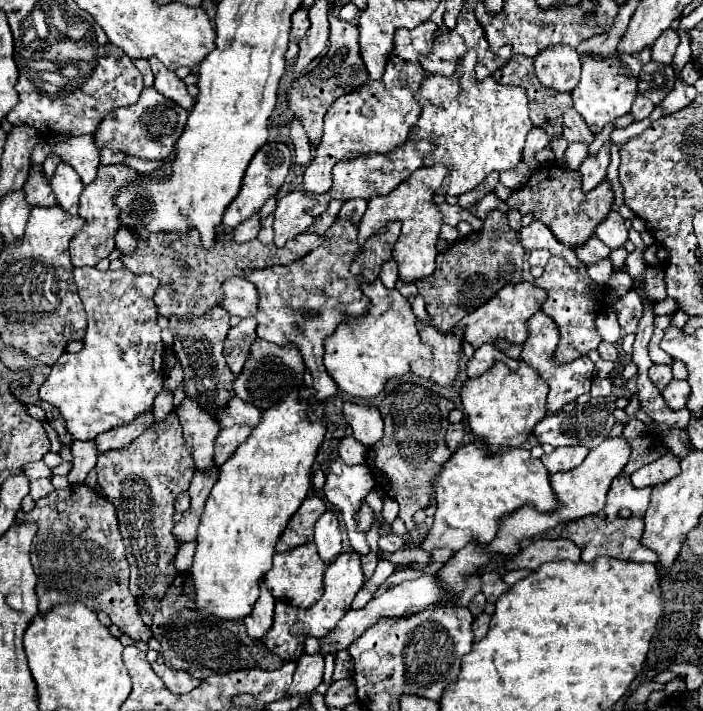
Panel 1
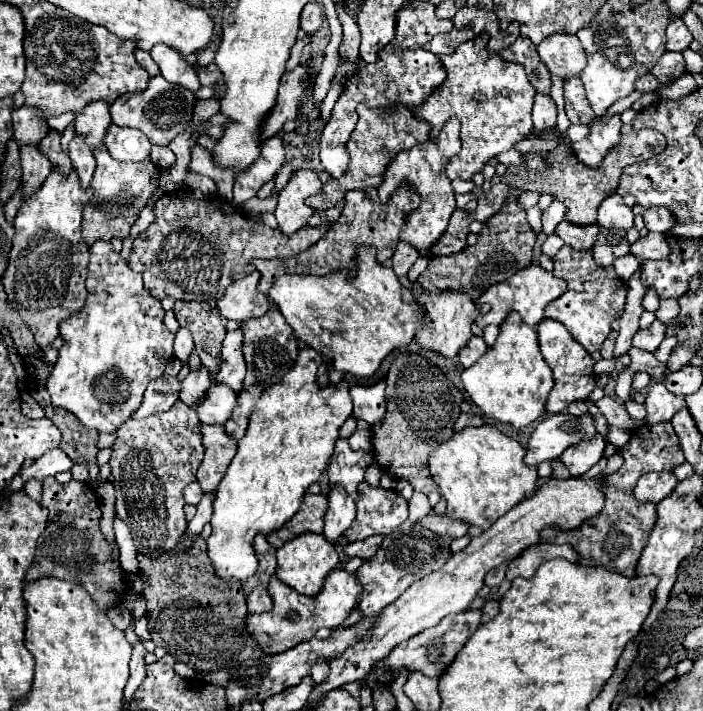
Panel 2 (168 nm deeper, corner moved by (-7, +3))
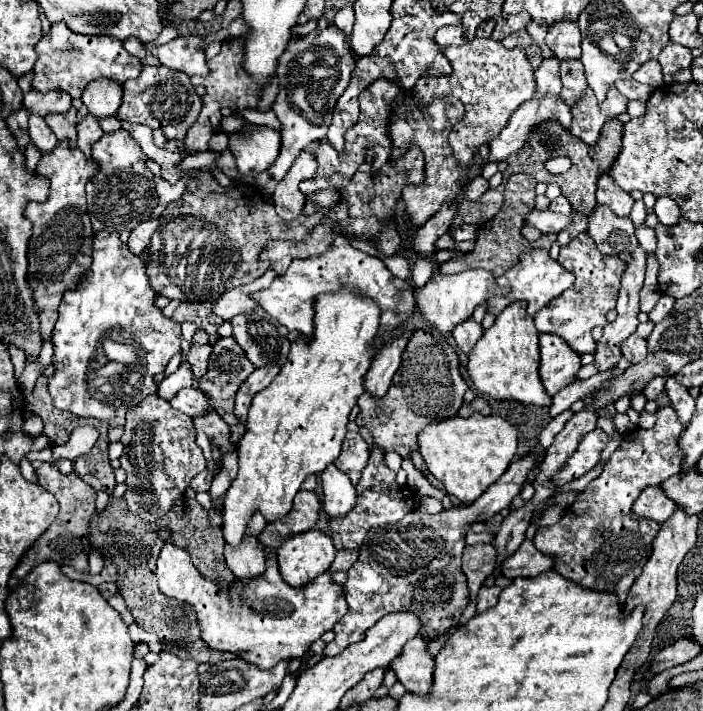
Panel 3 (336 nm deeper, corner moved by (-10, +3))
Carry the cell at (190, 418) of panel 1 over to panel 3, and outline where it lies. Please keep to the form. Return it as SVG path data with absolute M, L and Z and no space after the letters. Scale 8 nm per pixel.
M190 342L190 350L188 350L188 354L186 354L186 360L190 362L190 366L192 366L192 370L194 370L194 380L200 380L202 374L206 374L210 352L212 352L212 346L210 346L210 344Z

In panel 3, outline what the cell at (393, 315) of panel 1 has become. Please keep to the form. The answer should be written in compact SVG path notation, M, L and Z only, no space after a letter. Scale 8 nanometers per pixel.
M334 234L334 240L330 244L330 250L326 250L320 256L310 256L306 260L292 260L290 268L286 270L286 274L276 276L274 282L270 284L270 288L260 290L254 294L254 300L258 302L260 308L264 308L272 318L276 318L282 326L286 326L290 332L300 332L304 336L312 336L314 330L314 296L318 296L320 292L334 292L342 286L358 286L368 298L372 298L380 310L380 332L386 330L394 330L398 324L402 324L404 320L408 320L412 316L412 308L416 304L414 300L414 288L406 282L396 278L382 260L368 256L356 248L352 248L348 244L348 238L344 234Z

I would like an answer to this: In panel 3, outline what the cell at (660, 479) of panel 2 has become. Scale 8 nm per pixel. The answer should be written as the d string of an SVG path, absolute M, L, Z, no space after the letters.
M650 486L646 488L640 498L634 502L632 512L640 518L648 518L654 522L666 522L672 512L676 510L676 504L658 488L658 486Z

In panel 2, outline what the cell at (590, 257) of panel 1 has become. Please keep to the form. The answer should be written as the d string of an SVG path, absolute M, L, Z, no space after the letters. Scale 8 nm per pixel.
M563 220L555 234L571 248L575 250L591 250L591 246L595 244L595 238L599 234L599 226L597 224L589 224L589 226L575 226L567 220Z

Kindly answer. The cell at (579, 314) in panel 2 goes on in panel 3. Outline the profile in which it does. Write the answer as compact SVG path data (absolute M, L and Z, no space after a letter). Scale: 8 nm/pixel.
M582 232L570 244L566 244L560 250L558 262L576 276L576 282L568 290L564 290L558 298L554 298L554 302L550 302L546 310L540 310L534 316L536 328L540 334L562 336L562 340L568 346L572 346L576 354L594 354L596 342L592 338L592 328L598 324L606 324L608 310L616 308L620 278L622 278L622 272L626 270L626 264L618 256L602 254L594 246L594 240L590 238L588 232Z

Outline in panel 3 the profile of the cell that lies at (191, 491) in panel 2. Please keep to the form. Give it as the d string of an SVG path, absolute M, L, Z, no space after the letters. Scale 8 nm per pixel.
M202 470L198 476L192 478L190 486L194 488L194 492L206 492L206 490L210 490L210 482L212 482L212 478L214 478L214 474L210 474L208 470Z

